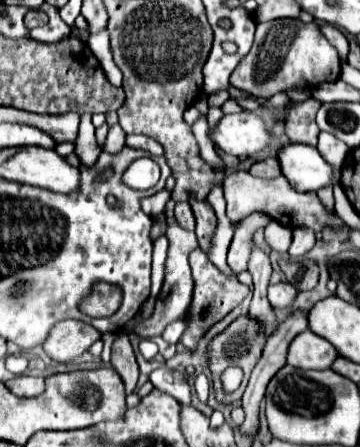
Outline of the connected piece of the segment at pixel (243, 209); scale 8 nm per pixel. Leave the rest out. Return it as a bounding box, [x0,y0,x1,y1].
[224,171,344,231]

